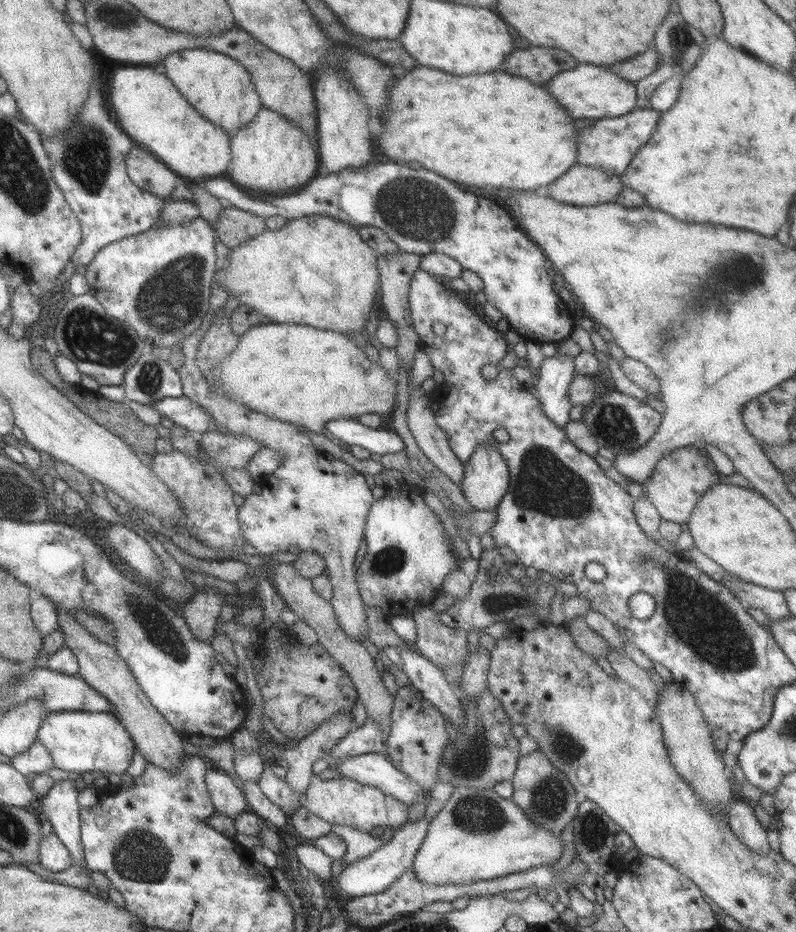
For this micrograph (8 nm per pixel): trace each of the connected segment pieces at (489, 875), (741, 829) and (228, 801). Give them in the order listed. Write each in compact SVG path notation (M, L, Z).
M456 787L444 808L429 822L427 835L413 862L416 879L430 887L472 884L480 880L493 880L510 873L520 872L536 865L557 863L562 856L562 832L554 832L532 822L521 808L511 800L498 796L493 789Z
M734 800L729 807L729 825L736 838L756 854L768 854L770 830L762 826L749 801Z
M211 766L206 771L205 783L215 810L219 813L224 813L233 820L234 815L246 810L247 799L225 770Z

